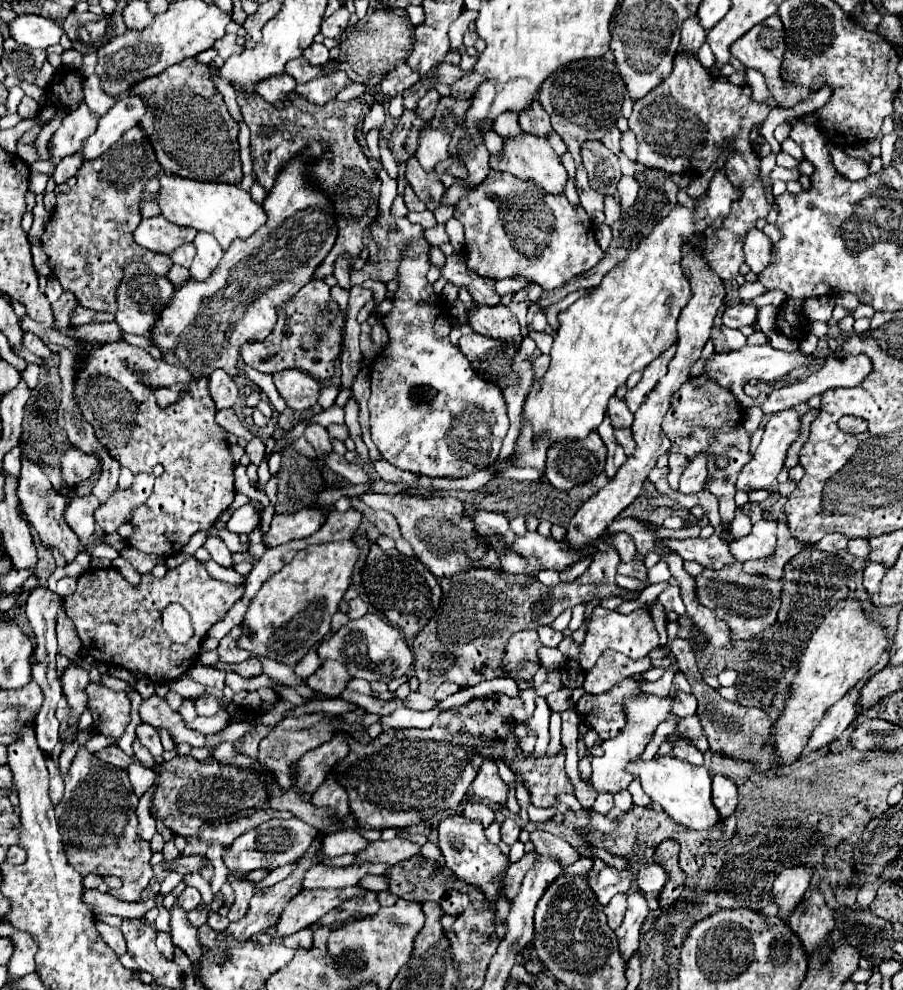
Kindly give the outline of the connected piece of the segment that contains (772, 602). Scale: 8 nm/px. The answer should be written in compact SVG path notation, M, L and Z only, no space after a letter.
M741 563L723 567L719 571L703 569L703 573L697 575L697 595L699 595L699 601L705 607L715 609L717 617L725 619L729 623L733 641L759 637L763 633L763 629L777 619L779 593L781 593L781 583L777 583L777 581L763 581L763 579L757 579L755 575L743 573Z

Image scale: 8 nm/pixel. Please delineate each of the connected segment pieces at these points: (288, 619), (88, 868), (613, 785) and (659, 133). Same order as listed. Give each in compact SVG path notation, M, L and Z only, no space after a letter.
M353 539L309 545L299 551L291 563L263 583L261 591L251 601L243 623L253 635L243 635L239 645L253 655L271 657L287 665L299 663L331 629L331 619L339 611L339 603L351 585L359 555L361 549Z
M81 745L73 763L71 763L71 767L69 767L69 773L65 777L65 795L55 805L61 837L69 845L67 859L73 865L73 869L77 869L77 873L81 873L83 877L89 875L89 873L103 875L103 877L105 875L119 877L123 883L122 886L119 889L109 890L109 894L125 902L139 901L141 891L147 887L149 879L153 877L151 845L137 835L137 813L135 813L137 801L139 801L139 797L133 791L133 785L127 777L127 771L101 763L95 757L95 753L91 753L85 745Z
M683 691L675 693L675 699L657 699L653 695L647 697L627 697L625 701L625 713L627 713L627 727L613 739L603 741L601 749L603 755L601 757L593 757L591 765L593 765L593 775L591 775L591 785L595 787L595 791L605 791L605 793L617 793L621 789L627 789L627 785L631 783L631 777L625 769L625 765L629 765L631 759L641 757L641 753L645 751L647 743L653 739L655 727L665 719L665 715L669 711L677 713L679 717L689 717L695 715L697 709L697 699L693 695L687 695Z
M677 53L671 75L657 85L657 89L649 91L643 99L635 101L633 113L629 117L629 129L637 135L639 155L637 161L643 167L657 167L663 171L679 171L679 165L685 163L695 173L705 173L711 163L717 161L725 151L731 153L735 165L727 167L731 183L741 191L741 199L733 201L733 209L729 217L725 217L721 229L705 237L703 257L709 267L723 279L731 281L739 273L741 263L745 261L745 253L741 245L745 243L745 233L755 227L757 219L767 217L769 209L779 211L773 203L769 205L763 183L759 179L761 159L753 151L753 143L749 133L753 125L763 123L769 115L769 105L753 101L749 85L733 85L725 77L717 83L711 83L709 71L697 61L693 53Z

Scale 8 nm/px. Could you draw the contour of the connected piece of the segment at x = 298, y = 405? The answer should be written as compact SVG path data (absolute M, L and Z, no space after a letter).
M289 369L273 375L275 387L287 405L295 411L305 411L317 403L319 383L309 377L309 373L299 369Z

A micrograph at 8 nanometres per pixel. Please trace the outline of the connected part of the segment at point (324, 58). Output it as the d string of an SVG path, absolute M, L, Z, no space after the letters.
M313 43L303 51L303 57L311 63L311 65L323 65L329 61L329 49L323 43Z

